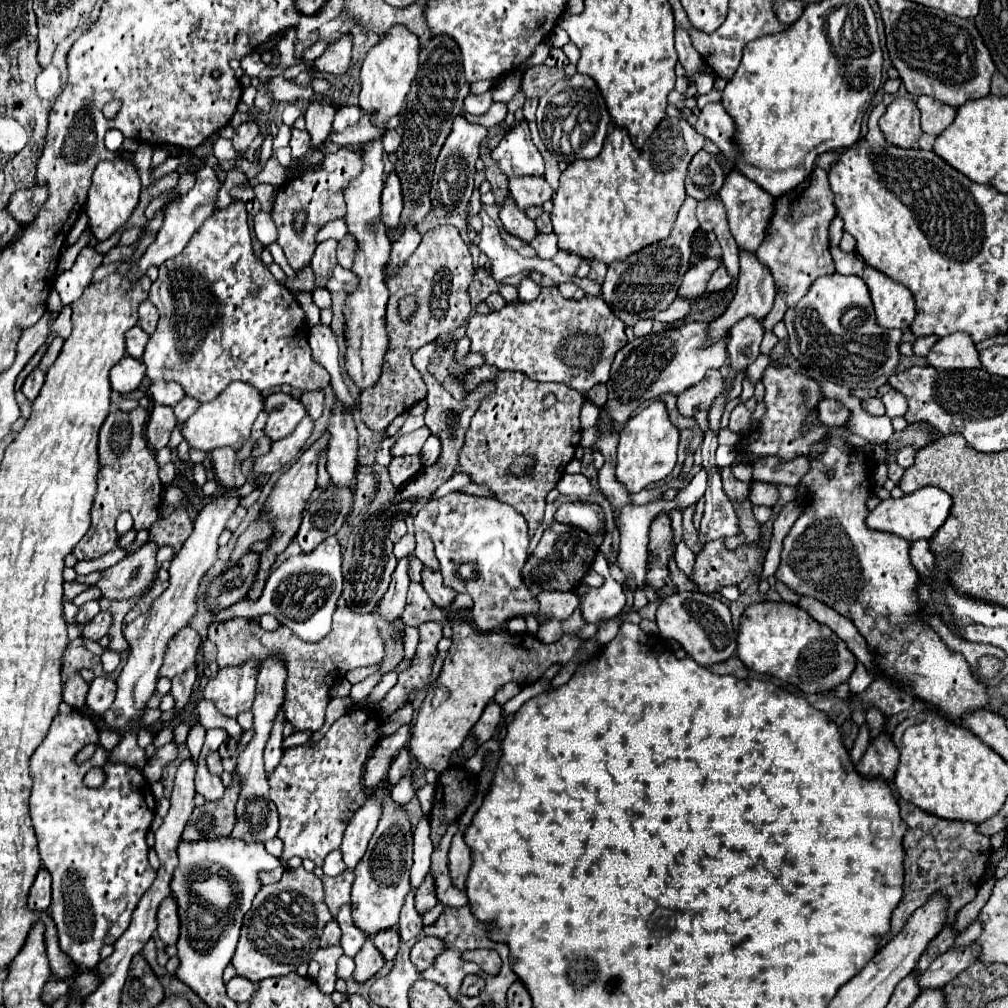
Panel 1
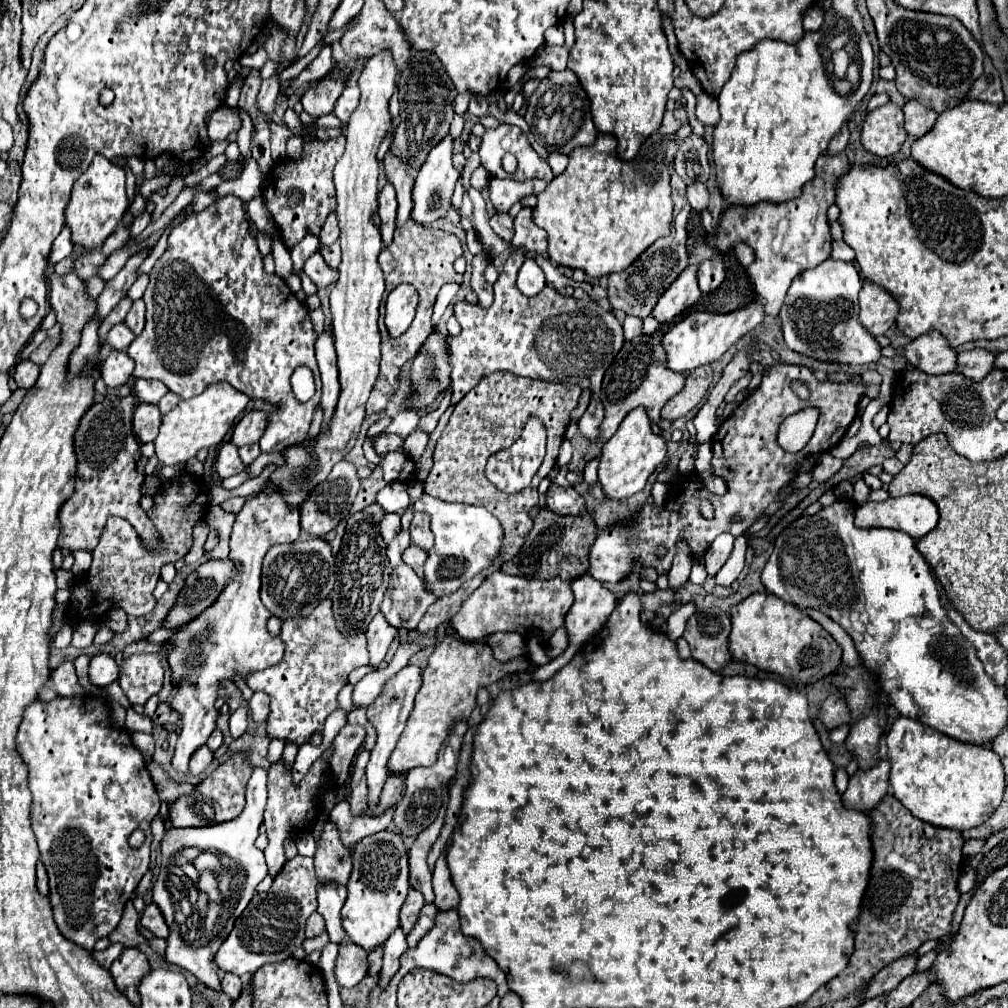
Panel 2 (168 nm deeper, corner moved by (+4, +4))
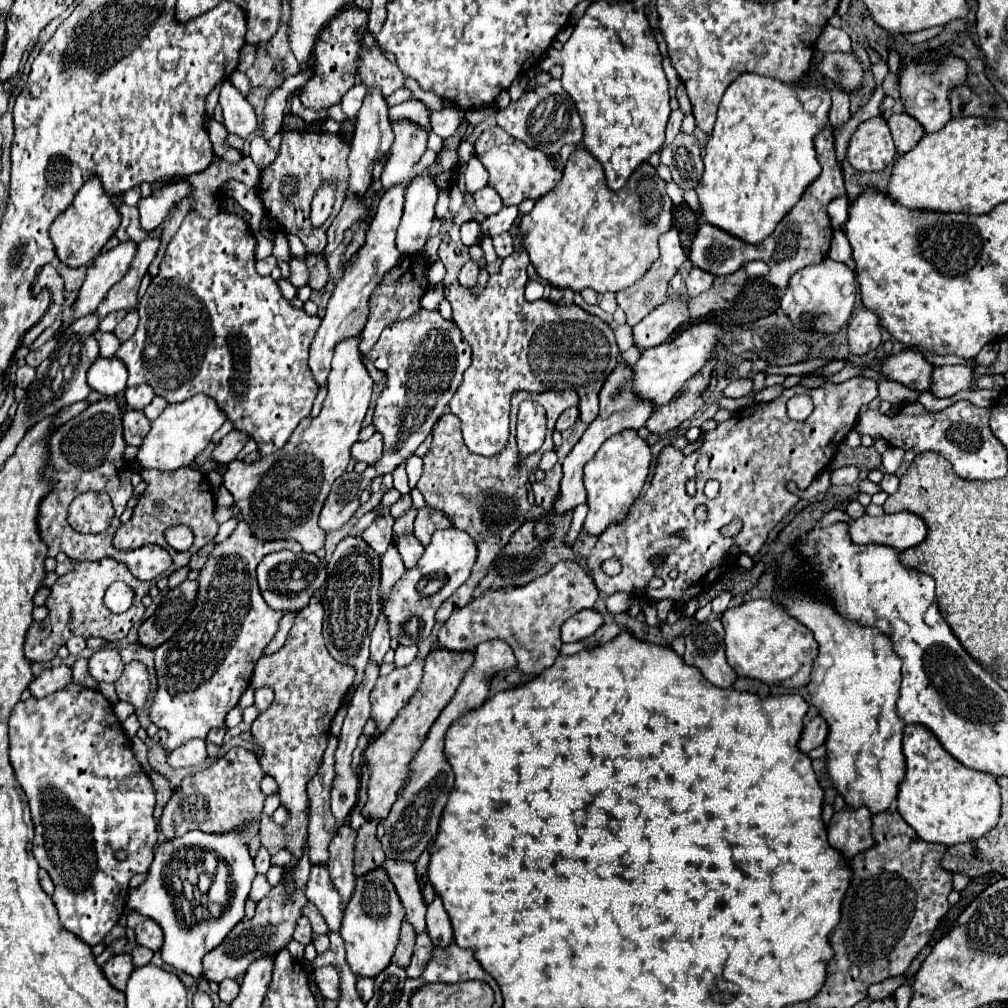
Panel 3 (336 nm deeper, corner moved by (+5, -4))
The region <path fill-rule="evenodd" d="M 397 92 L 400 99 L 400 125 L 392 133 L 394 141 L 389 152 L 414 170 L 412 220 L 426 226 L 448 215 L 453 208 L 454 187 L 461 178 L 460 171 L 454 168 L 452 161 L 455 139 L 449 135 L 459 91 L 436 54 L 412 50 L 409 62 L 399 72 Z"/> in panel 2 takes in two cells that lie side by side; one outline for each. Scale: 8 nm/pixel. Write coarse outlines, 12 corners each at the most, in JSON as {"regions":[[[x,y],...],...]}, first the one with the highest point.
{"regions":[[[436,54],[399,72],[389,152],[418,174],[459,91]],[[454,137],[430,150],[415,176],[412,220],[448,215],[461,178]]]}

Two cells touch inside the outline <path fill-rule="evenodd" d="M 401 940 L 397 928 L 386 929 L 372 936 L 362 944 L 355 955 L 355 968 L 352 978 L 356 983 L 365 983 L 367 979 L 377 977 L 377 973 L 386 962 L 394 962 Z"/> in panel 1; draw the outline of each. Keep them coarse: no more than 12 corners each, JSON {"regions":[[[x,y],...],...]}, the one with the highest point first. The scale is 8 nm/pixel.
{"regions":[[[397,928],[376,933],[371,942],[387,962],[401,943]],[[371,938],[355,955],[356,983],[377,977],[387,962]]]}

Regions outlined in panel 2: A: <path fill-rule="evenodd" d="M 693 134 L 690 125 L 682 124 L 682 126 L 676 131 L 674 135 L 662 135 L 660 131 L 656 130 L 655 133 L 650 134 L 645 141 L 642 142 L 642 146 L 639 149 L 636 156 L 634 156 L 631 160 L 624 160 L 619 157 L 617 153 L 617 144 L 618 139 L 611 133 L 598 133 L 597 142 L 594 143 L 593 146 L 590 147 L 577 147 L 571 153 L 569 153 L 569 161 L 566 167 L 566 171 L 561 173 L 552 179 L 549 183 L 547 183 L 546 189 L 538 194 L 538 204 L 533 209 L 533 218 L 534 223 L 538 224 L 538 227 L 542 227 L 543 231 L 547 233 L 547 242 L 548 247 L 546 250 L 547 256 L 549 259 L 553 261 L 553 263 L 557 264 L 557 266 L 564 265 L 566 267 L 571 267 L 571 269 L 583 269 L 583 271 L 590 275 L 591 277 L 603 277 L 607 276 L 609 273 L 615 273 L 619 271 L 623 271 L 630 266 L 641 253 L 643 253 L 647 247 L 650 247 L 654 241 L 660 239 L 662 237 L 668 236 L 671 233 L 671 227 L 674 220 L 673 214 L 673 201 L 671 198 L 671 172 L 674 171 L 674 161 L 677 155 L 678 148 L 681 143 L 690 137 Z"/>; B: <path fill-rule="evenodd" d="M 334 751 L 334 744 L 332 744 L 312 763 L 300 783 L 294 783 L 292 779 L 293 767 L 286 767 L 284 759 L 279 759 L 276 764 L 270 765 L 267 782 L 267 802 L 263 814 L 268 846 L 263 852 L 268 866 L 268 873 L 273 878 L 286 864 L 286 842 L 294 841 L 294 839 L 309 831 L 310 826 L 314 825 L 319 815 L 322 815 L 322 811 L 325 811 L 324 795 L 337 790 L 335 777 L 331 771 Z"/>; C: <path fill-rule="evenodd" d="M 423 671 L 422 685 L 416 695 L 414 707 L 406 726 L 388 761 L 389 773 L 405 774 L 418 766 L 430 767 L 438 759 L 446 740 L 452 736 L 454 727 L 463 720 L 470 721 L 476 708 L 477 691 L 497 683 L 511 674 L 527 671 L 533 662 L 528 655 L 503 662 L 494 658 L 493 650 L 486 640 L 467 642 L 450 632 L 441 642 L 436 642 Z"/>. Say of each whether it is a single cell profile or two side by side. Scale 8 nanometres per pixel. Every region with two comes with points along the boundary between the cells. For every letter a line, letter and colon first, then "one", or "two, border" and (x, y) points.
A: one
B: one
C: one

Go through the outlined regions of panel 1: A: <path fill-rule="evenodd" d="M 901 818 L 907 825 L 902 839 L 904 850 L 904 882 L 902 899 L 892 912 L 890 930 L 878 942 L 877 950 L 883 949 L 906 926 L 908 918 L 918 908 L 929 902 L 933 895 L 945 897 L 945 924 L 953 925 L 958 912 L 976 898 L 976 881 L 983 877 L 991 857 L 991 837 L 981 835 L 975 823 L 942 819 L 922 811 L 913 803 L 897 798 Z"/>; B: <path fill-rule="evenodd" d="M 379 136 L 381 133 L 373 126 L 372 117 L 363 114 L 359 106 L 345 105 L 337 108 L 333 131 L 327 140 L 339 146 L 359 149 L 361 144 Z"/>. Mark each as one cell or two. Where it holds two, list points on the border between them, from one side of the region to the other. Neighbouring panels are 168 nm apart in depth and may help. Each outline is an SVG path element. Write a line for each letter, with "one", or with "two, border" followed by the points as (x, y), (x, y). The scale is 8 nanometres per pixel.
A: one
B: two, border (362, 113), (357, 121), (344, 130), (333, 131)

